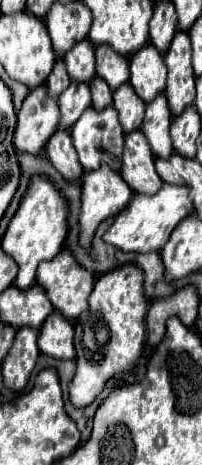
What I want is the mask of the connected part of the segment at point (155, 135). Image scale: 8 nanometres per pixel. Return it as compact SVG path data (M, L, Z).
M160 93L154 101L146 105L146 115L140 131L146 135L154 155L162 159L168 159L174 153L174 147L170 141L170 121L172 121L172 115L168 109L166 95Z

